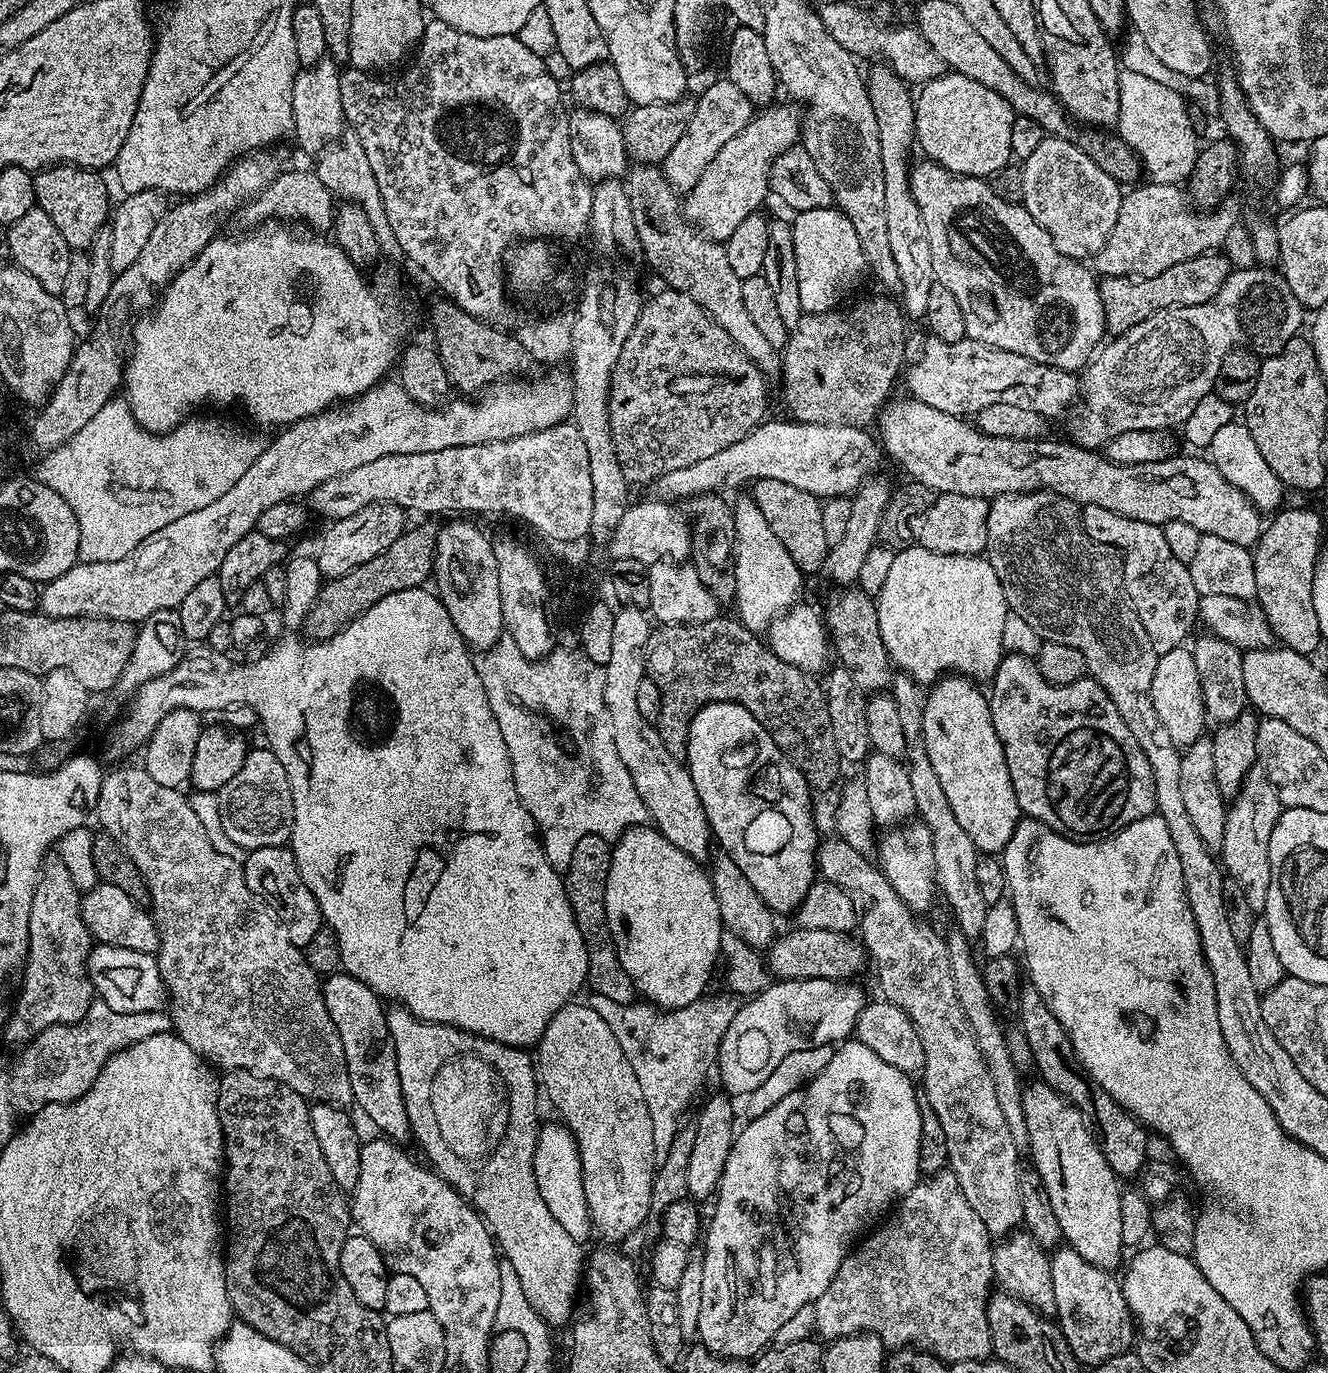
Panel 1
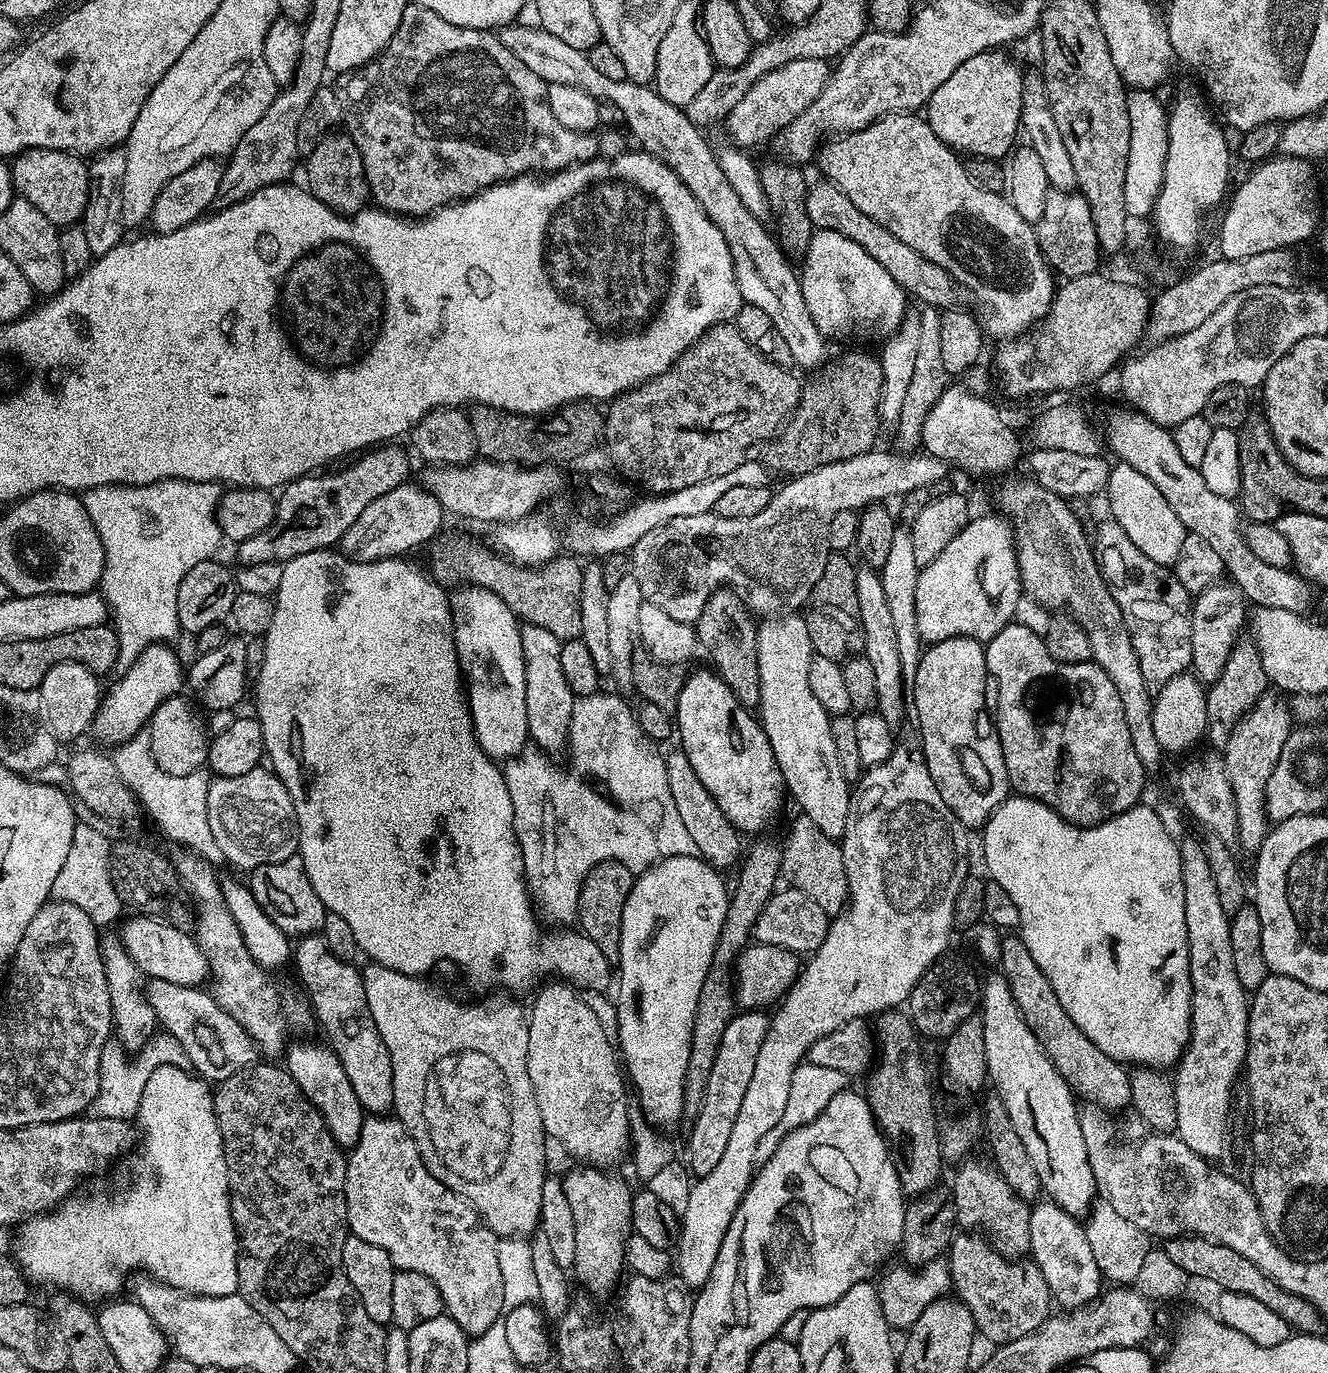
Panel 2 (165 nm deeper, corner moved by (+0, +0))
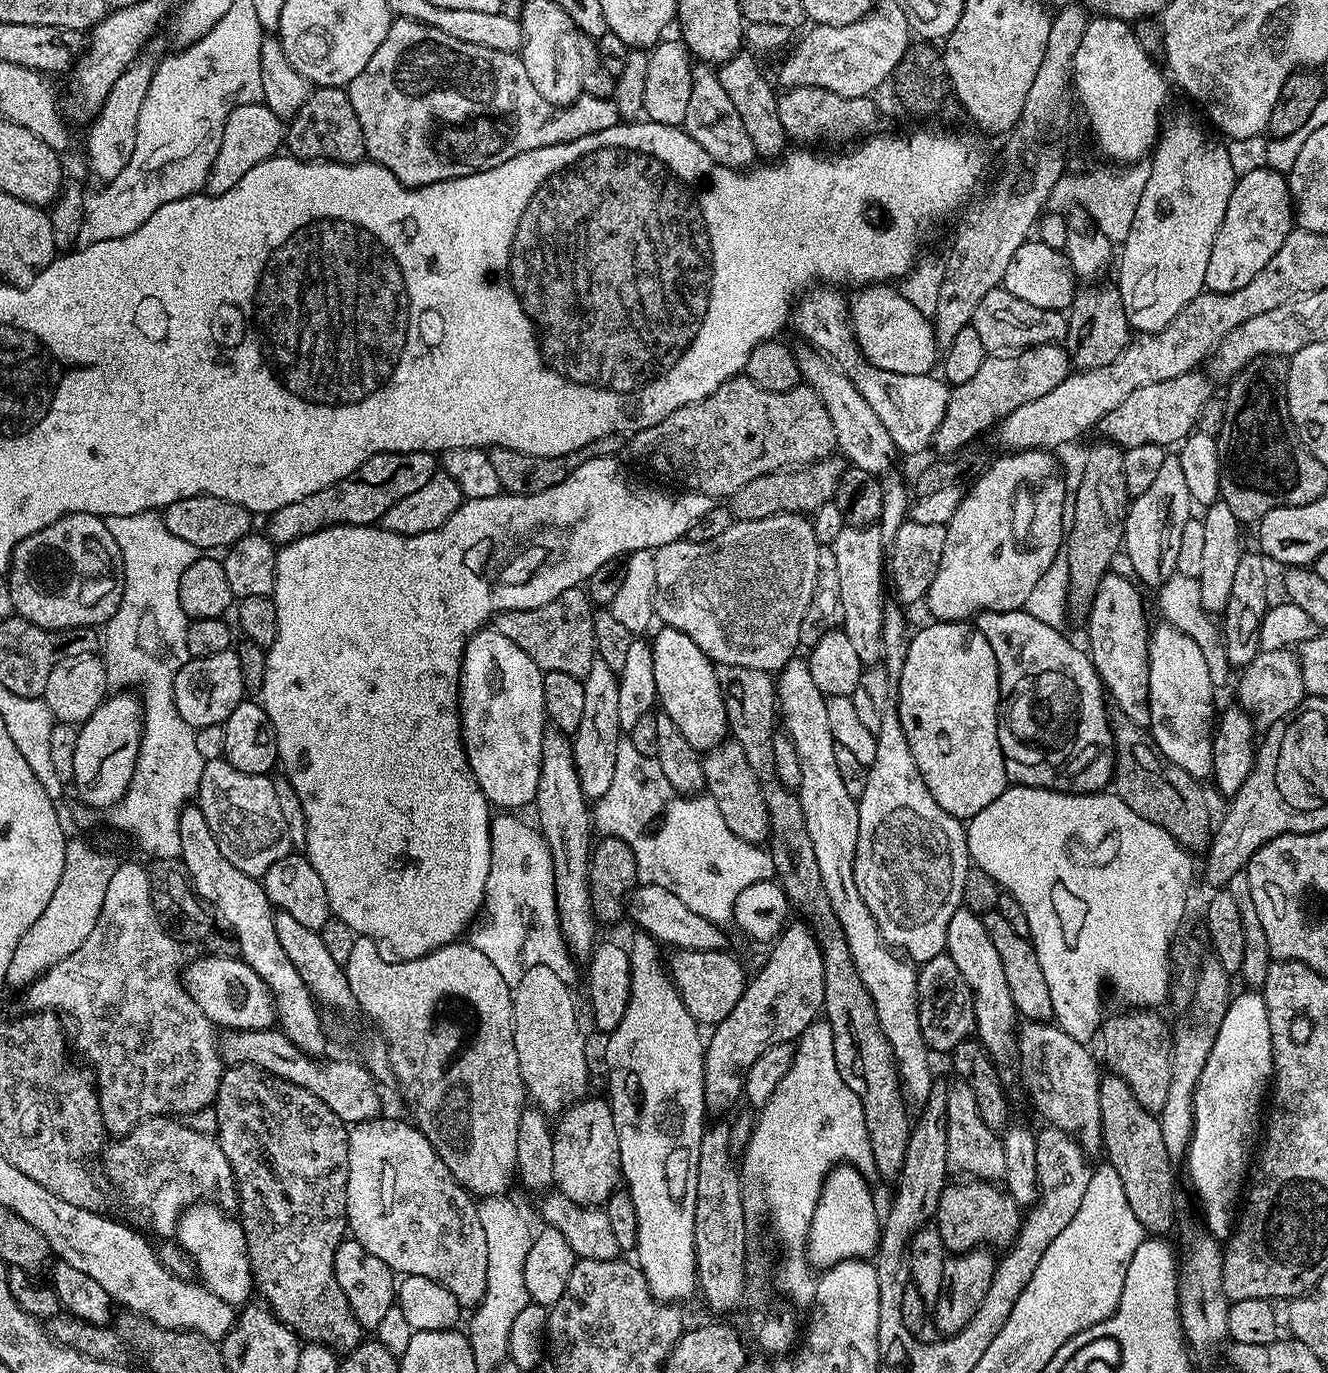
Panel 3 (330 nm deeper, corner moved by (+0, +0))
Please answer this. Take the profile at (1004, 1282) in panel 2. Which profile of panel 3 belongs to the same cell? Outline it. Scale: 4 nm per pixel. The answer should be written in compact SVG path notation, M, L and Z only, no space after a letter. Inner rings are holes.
M968 1178L965 1184L949 1182L944 1185L942 1194L938 1198L938 1206L934 1213L934 1226L940 1231L940 1237L945 1249L949 1253L959 1254L979 1249L981 1246L992 1246L988 1244L1004 1244L1008 1246L1020 1235L1022 1223L1022 1206L1010 1195L999 1183Z

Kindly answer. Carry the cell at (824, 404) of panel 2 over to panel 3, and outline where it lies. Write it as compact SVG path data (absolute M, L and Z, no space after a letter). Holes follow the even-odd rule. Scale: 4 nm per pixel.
M833 454L795 470L761 474L758 478L746 482L746 486L742 486L731 496L730 511L736 520L760 520L763 516L772 516L775 512L809 513L837 495L836 487L845 467L845 461L839 455Z

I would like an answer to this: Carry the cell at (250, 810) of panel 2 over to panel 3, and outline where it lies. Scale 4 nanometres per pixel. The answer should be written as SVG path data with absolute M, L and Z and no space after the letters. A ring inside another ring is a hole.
M223 758L206 760L195 794L202 814L206 814L206 826L210 826L214 842L218 842L218 850L222 850L242 874L257 878L263 878L278 858L286 858L293 851L288 820L270 781L268 776L246 774Z

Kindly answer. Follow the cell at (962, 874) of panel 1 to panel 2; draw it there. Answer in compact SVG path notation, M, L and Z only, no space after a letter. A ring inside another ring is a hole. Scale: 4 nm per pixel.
M860 566L856 568L856 594L858 596L858 614L862 622L864 647L862 655L874 669L874 690L876 708L882 718L890 725L899 725L900 707L906 704L906 681L898 662L898 644L894 642L894 622L890 615L890 606L886 602L886 590L882 590L879 571L875 568Z

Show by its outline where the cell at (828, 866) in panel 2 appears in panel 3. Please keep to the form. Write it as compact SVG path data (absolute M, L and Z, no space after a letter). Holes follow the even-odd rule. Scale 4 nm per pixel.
M725 739L711 752L703 757L704 782L707 795L712 795L716 808L720 811L719 819L733 832L737 840L745 840L751 844L760 842L769 831L768 811L764 809L764 799L756 783L756 776L746 762L746 754L742 754L742 746L734 739Z

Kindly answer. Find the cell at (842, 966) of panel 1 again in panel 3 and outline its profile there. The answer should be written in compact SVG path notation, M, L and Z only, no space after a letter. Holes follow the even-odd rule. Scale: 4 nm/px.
M681 951L676 960L674 983L680 989L686 1010L701 1026L715 1026L724 1021L726 1014L738 1006L738 998L744 993L746 975L739 962L730 953L722 951Z

